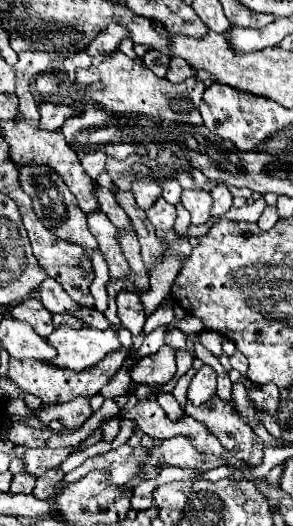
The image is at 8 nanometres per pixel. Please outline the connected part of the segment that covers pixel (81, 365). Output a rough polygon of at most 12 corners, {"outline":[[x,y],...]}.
{"outline":[[55,328],[51,364],[85,370],[121,348],[115,330]]}

